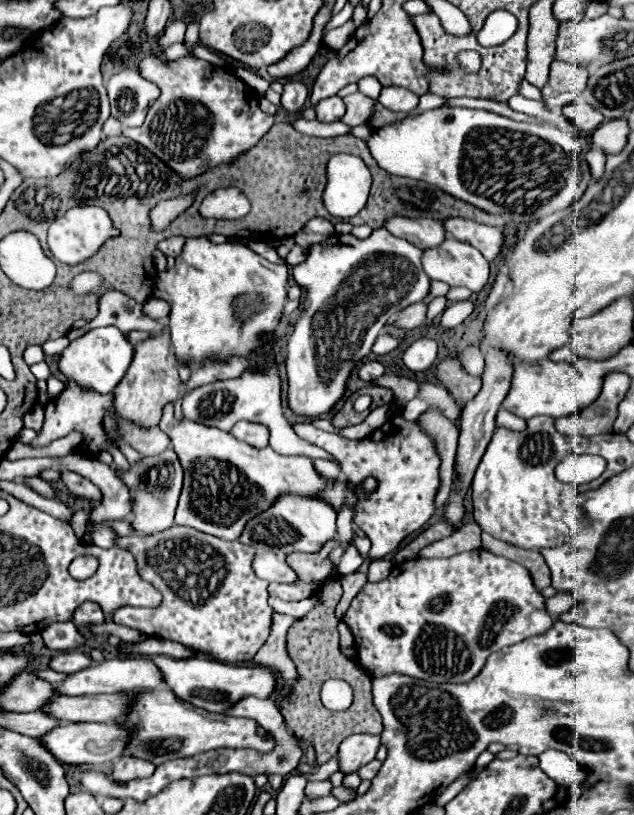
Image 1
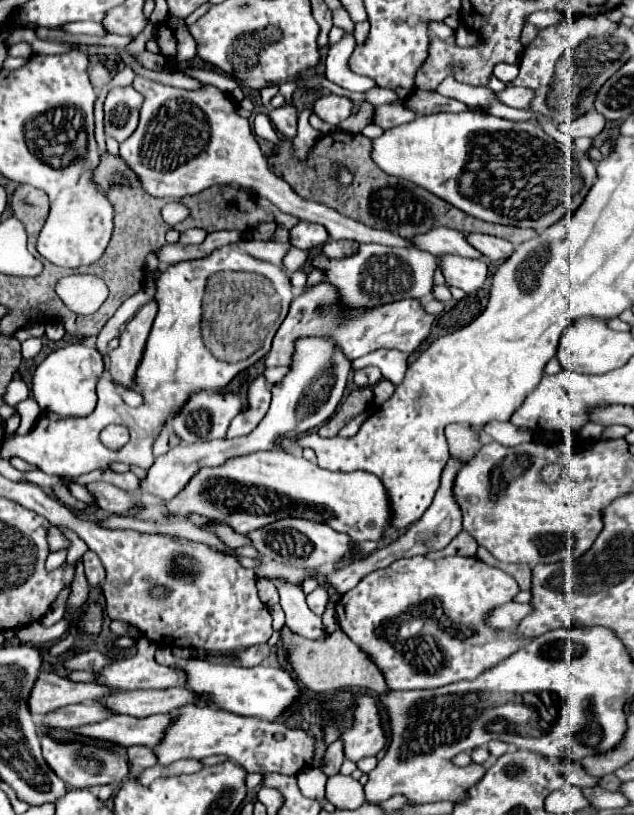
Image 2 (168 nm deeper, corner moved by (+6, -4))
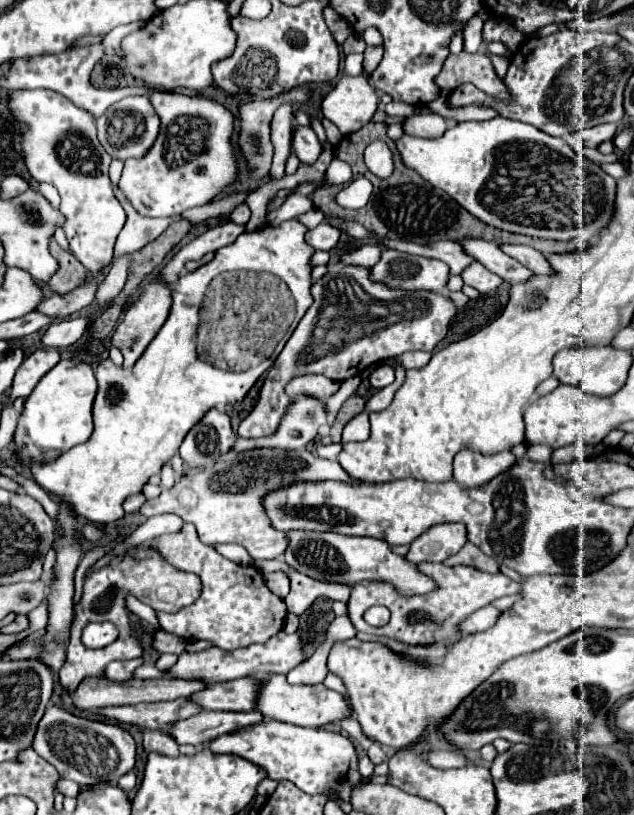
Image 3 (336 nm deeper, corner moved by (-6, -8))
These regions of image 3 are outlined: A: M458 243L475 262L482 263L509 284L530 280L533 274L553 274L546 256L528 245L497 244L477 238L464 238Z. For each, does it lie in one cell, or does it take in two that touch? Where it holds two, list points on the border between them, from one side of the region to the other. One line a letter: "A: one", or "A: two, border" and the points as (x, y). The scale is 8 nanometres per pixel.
A: two, border (498, 244), (497, 246), (500, 249), (523, 264), (532, 274)

